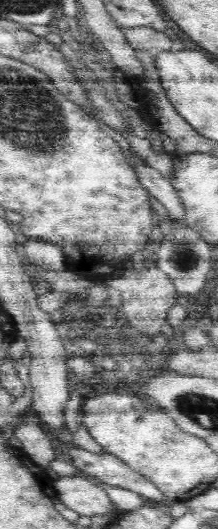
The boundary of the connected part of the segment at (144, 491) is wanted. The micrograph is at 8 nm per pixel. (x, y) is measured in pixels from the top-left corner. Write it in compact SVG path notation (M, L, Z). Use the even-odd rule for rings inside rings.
M75 447L71 451L71 459L78 470L98 478L102 483L131 490L139 494L146 502L170 503L170 499L163 496L157 485L133 471L127 463L113 456L112 453L93 455L81 447Z

